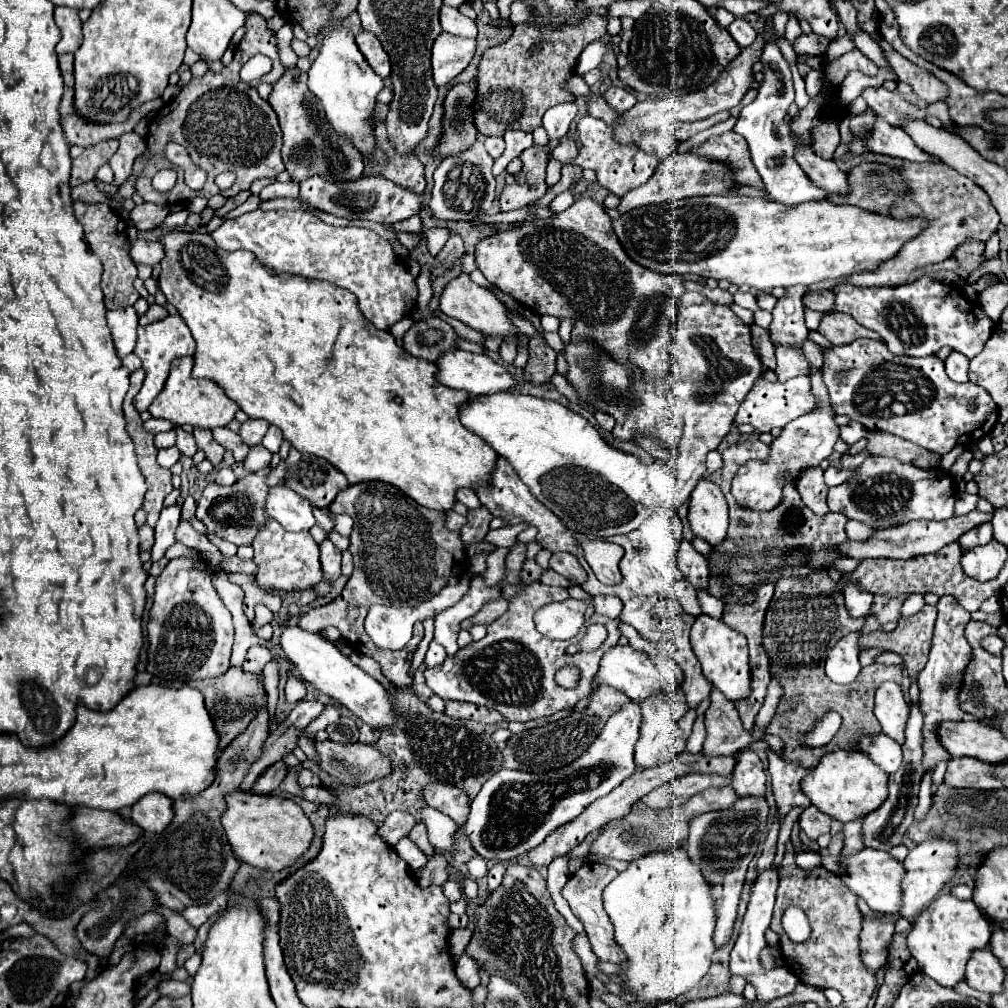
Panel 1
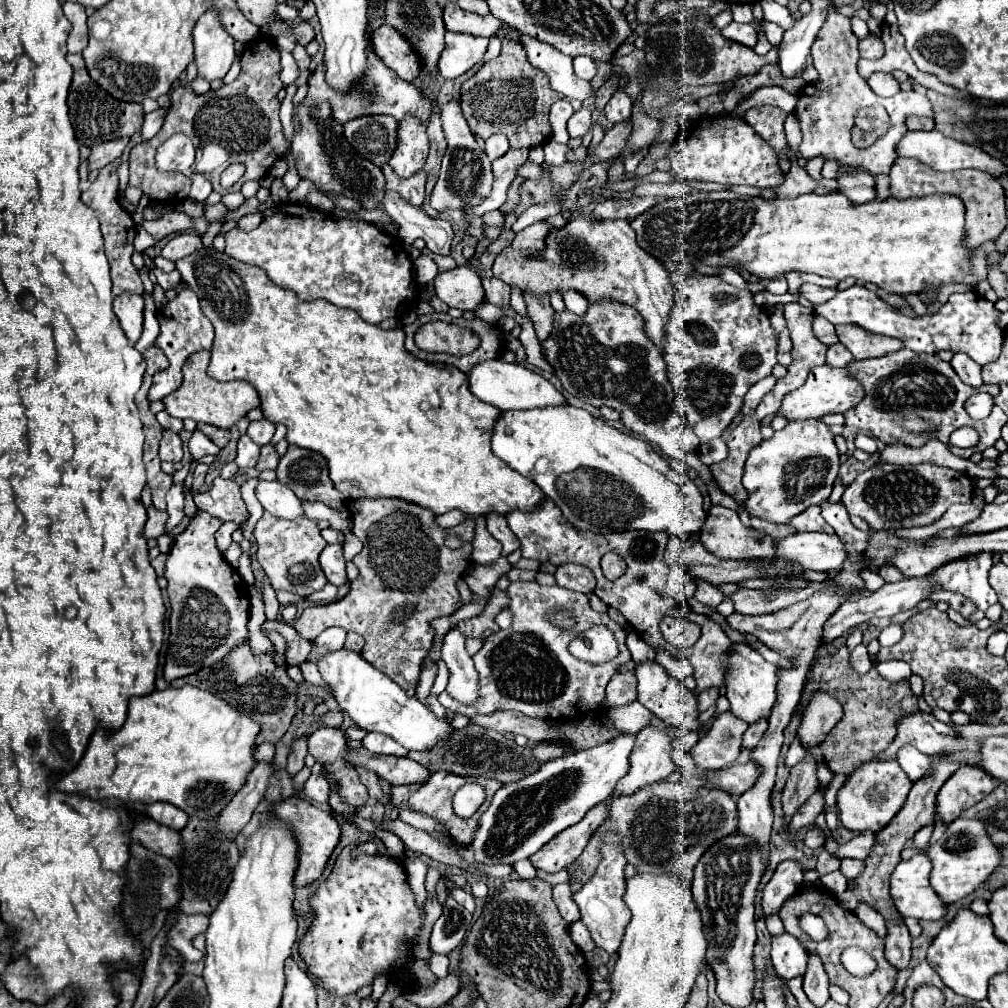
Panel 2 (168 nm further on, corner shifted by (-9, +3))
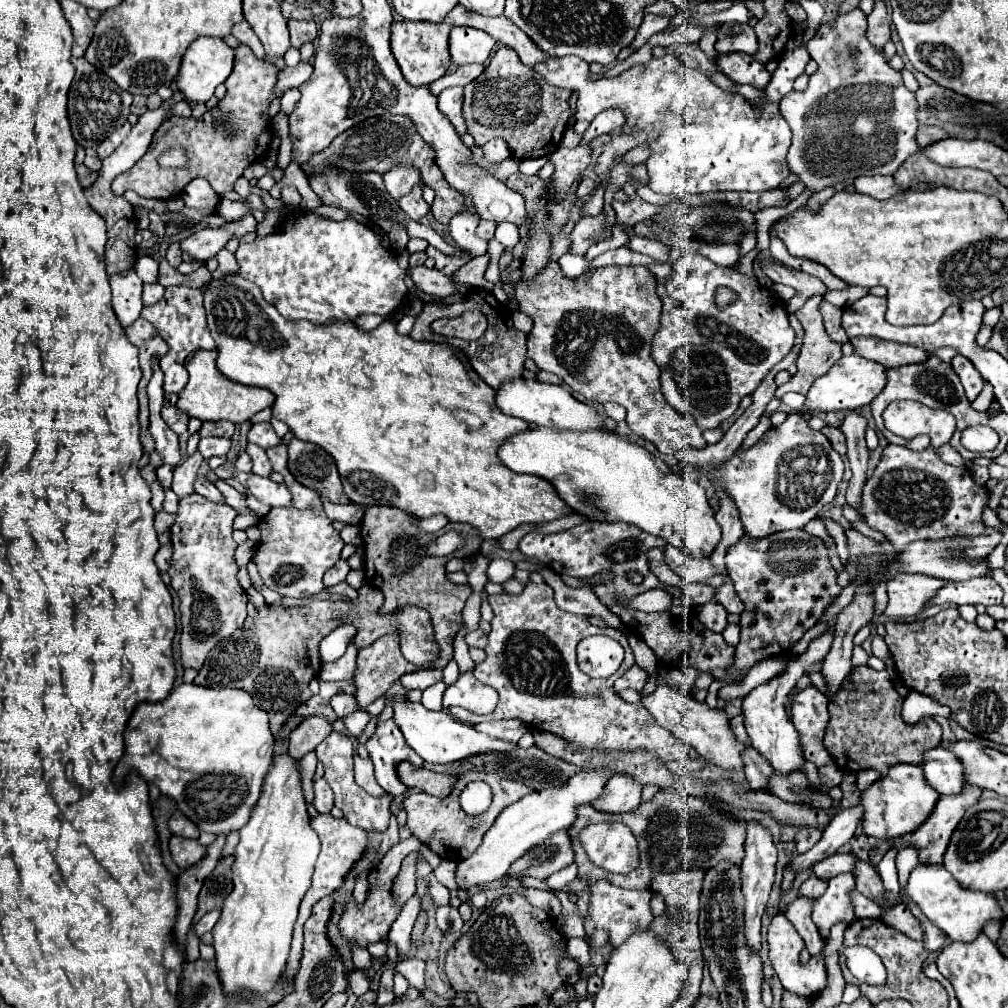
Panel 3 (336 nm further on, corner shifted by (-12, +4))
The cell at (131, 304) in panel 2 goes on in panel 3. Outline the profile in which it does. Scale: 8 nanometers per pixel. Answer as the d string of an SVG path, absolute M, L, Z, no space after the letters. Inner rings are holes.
M136 272L126 274L114 274L110 278L112 286L112 308L122 324L122 328L134 324L134 320L140 318L140 312L144 308L142 304L142 280L136 276Z

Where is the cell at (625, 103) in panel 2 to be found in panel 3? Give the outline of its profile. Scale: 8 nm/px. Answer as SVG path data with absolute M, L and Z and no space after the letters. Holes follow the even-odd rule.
M608 108L608 110L604 110L602 114L598 114L598 116L592 120L590 128L586 130L586 134L584 134L584 138L582 138L582 144L590 142L590 140L596 138L596 136L610 134L612 130L622 128L624 124L626 124L626 116L624 116L620 110L616 110L616 108Z

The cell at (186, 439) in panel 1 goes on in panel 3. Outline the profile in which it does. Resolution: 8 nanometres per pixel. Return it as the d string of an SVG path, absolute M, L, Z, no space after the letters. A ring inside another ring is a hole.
M200 438L198 444L198 452L204 456L204 460L208 460L210 456L226 456L228 450L230 450L230 440L226 438Z

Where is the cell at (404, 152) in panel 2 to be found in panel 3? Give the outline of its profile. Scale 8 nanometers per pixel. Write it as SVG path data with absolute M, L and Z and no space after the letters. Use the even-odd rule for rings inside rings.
M394 166L384 174L386 190L392 194L392 198L400 198L410 192L414 184L422 182L422 176L418 174L416 166Z

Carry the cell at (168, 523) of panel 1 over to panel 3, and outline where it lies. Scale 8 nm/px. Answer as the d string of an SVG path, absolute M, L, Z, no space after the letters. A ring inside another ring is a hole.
M196 452L190 456L186 462L174 468L174 480L172 480L172 492L182 500L194 492L194 482L196 482L196 472L202 464L202 456Z

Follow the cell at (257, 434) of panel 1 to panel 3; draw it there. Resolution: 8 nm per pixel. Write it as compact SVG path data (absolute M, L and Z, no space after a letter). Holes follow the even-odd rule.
M258 422L258 424L254 424L252 428L250 428L250 432L248 432L248 442L254 442L254 444L258 444L260 448L272 448L272 446L276 446L276 444L280 444L282 440L276 436L276 432L274 432L274 428L272 428L272 424L270 422Z

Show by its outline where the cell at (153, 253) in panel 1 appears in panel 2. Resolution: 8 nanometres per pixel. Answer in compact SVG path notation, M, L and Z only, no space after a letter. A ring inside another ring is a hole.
M181 233L177 237L173 237L161 251L161 255L165 259L171 259L171 261L177 261L177 259L183 259L195 251L199 251L203 245L201 245L201 237L197 233Z

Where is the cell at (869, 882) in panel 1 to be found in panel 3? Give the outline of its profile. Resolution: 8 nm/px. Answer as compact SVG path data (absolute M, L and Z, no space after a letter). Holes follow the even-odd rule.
M918 864L906 882L904 892L908 898L920 908L920 912L938 928L946 932L950 940L960 940L960 942L972 942L978 932L984 928L986 920L998 918L1004 920L1004 914L1000 912L994 894L988 892L974 892L968 888L962 888L948 870L944 870L942 864L930 866L930 864Z

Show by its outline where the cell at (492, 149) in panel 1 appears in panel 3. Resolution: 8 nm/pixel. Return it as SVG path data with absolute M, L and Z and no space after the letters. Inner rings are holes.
M494 138L482 146L482 152L488 162L500 162L510 154L510 148L506 146L506 142L502 142L502 138Z

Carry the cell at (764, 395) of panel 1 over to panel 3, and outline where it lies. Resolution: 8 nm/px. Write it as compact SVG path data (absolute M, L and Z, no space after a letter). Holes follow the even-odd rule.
M858 354L852 356L842 356L832 368L830 372L822 374L820 378L814 380L812 388L806 394L806 410L810 412L838 412L838 410L858 410L866 404L870 404L884 388L886 384L886 376L884 376L884 366L872 360L866 360Z

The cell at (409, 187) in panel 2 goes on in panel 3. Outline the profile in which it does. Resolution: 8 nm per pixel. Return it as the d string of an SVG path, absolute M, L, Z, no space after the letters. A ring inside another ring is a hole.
M422 184L414 186L414 190L410 190L410 194L404 194L400 200L398 200L398 206L412 218L412 220L420 220L428 210L430 206L424 202L422 198Z

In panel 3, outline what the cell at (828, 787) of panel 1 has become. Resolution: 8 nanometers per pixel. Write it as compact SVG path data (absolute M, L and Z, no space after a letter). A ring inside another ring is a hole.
M898 764L888 770L886 776L878 778L878 782L872 782L864 792L860 792L860 806L864 810L862 814L862 828L866 836L888 840L896 836L904 836L914 832L932 812L938 792L930 788L924 780L922 768L916 764Z

